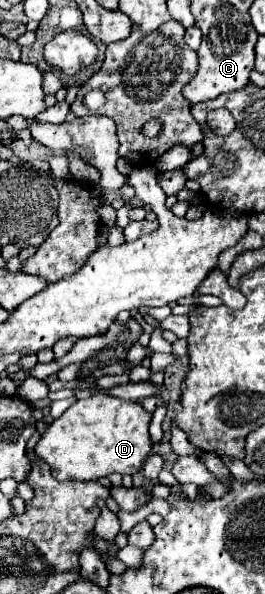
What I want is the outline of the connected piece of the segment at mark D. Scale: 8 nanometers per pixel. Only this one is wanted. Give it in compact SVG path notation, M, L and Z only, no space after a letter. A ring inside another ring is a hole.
M97 393L89 399L79 399L75 401L59 419L55 419L47 433L37 441L35 453L51 467L51 475L59 481L91 481L99 477L107 477L111 473L137 473L141 471L145 459L151 453L151 437L149 437L149 423L151 423L151 413L141 407L137 401L125 401L119 397L111 397L107 393Z

